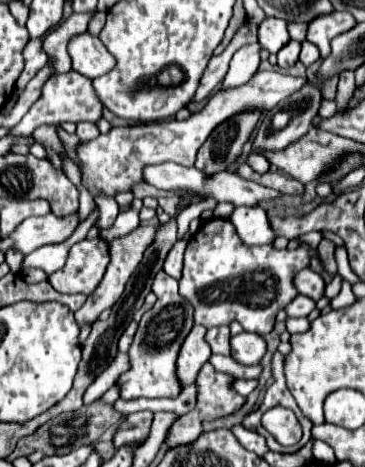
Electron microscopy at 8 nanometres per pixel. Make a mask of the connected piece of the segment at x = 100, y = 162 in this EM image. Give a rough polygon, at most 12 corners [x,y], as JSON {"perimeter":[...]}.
{"perimeter":[[259,70],[183,122],[113,128],[79,144],[95,196],[149,164],[193,166],[223,120],[269,112],[307,80]]}

